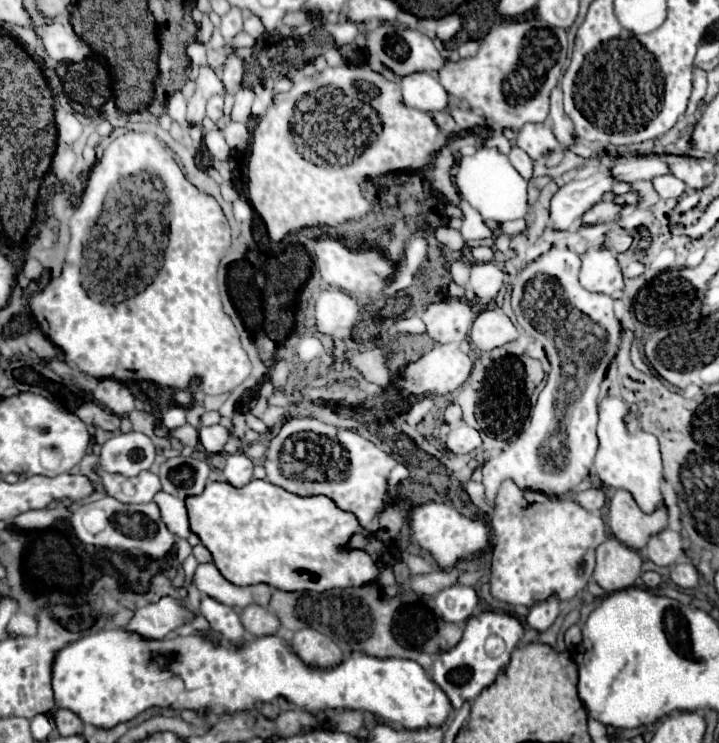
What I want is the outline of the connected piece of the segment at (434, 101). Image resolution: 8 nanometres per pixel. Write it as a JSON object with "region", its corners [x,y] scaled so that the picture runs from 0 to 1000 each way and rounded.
{"region":[[[592,96],[559,104],[559,128],[565,141],[592,152],[615,149],[623,141],[623,125],[612,114],[612,109]]]}

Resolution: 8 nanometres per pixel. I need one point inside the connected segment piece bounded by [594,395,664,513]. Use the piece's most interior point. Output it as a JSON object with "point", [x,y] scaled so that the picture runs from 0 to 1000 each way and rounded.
{"point":[866,623]}

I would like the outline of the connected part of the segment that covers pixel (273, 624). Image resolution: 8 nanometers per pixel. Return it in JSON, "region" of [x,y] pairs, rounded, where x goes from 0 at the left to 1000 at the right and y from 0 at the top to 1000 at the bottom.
{"region":[[[345,814],[337,828],[334,836],[339,841],[339,847],[350,855],[350,857],[367,857],[367,855],[384,855],[389,836],[381,825],[376,825],[373,820],[362,817],[362,814]]]}

